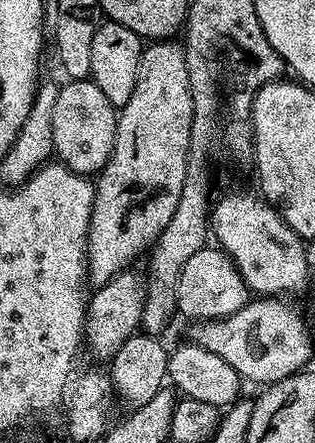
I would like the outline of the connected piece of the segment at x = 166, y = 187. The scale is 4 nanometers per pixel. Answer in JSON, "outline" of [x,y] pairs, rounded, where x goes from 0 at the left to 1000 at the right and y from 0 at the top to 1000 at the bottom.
{"outline":[[[489,88],[454,108],[444,124],[444,151],[432,160],[432,199],[419,203],[419,223],[384,239],[368,278],[368,305],[356,323],[349,357],[333,377],[308,393],[298,409],[298,456],[292,458],[292,485],[286,488],[286,510],[273,524],[273,614],[289,646],[337,643],[371,616],[390,614],[400,598],[435,571],[454,571],[486,555],[502,542],[502,533],[533,512],[533,494],[559,476],[559,458],[571,458],[571,431],[584,431],[590,411],[590,370],[603,363],[603,307],[610,305],[610,278],[616,275],[616,226],[610,223],[610,196],[603,194],[603,163],[590,140],[590,113],[575,99],[562,102],[552,88]]]}

